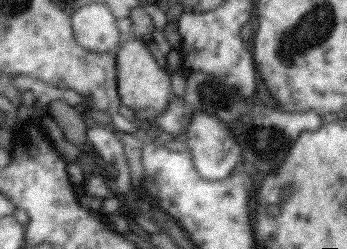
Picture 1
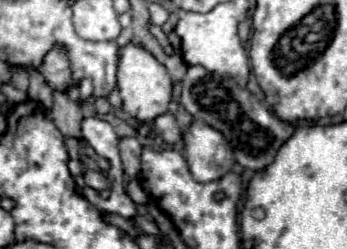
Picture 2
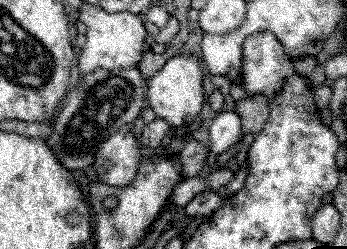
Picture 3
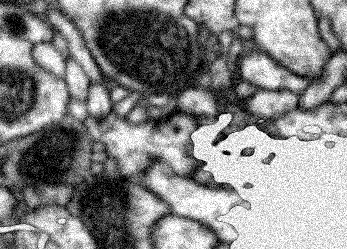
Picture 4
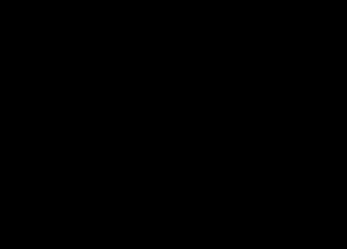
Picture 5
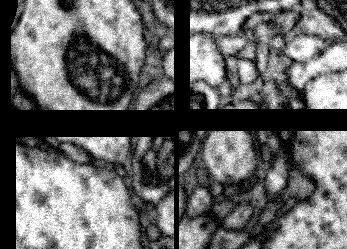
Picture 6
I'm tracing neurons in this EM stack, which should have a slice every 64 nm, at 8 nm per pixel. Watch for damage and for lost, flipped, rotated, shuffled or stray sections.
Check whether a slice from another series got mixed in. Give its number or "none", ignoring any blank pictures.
4

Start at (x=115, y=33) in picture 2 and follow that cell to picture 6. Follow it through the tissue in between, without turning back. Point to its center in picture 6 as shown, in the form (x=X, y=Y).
(x=304, y=47)

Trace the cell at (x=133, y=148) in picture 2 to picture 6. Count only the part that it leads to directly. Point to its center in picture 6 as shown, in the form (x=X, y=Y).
(x=235, y=222)

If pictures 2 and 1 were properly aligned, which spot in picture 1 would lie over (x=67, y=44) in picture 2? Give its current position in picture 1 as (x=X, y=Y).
(x=67, y=54)

